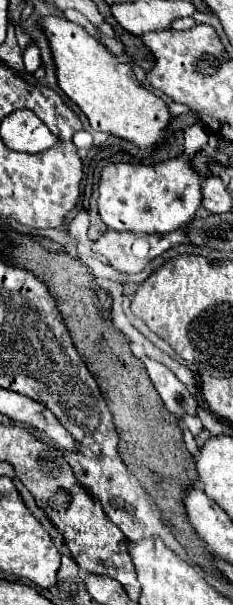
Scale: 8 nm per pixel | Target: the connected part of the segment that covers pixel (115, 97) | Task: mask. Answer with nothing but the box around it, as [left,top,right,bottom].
[40,16,172,148]

